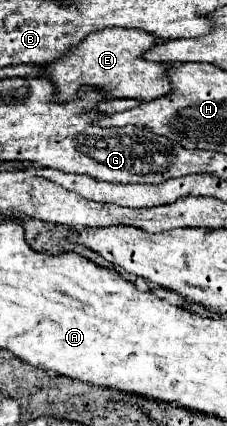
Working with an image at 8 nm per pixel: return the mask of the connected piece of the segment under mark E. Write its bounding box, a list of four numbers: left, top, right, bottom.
[44,27,172,101]

